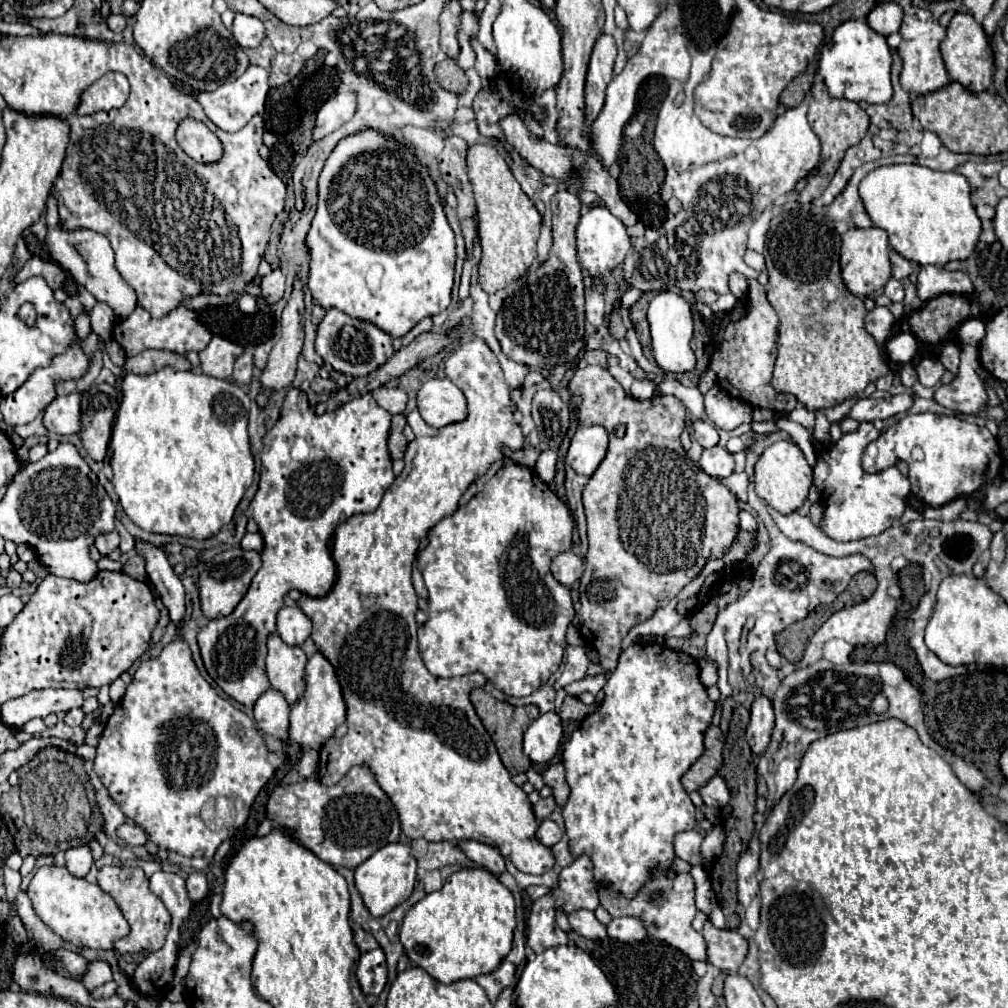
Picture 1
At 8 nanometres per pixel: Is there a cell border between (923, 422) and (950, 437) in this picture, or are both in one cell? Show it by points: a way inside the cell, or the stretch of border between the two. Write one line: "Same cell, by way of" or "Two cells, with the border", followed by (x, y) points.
Same cell, by way of (937, 433)

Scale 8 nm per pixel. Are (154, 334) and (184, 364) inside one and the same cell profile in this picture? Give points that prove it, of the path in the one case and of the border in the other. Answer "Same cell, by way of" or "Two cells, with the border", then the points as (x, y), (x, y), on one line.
Two cells, with the border (127, 357), (138, 355), (144, 349), (163, 349), (187, 357)

